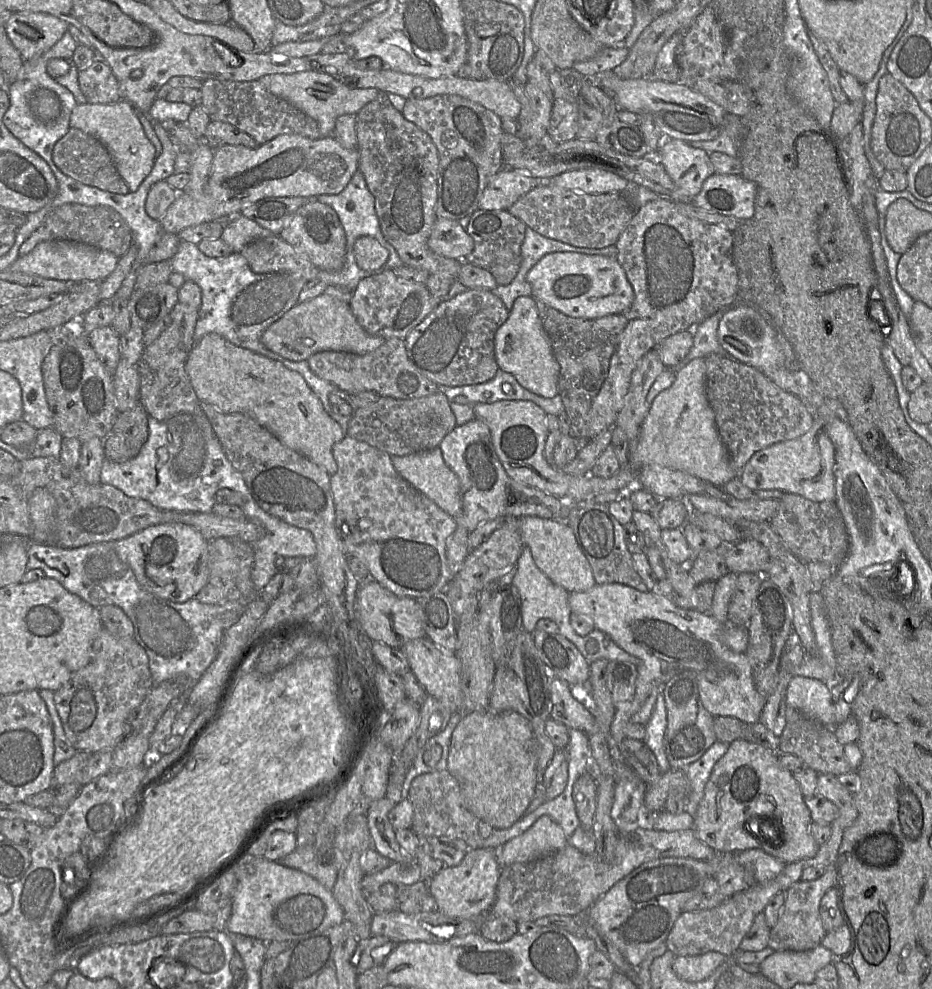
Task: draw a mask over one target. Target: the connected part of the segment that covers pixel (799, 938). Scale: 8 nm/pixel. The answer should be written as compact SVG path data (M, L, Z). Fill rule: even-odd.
M826 868L824 874L813 881L799 881L785 891L785 902L778 921L771 928L768 947L774 951L806 951L819 945L826 934L820 916L820 902L826 892L836 885L836 870Z

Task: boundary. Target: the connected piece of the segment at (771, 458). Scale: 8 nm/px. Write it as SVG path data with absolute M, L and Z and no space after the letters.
M828 398L824 399L820 407L811 413L814 422L804 435L772 444L752 455L739 473L739 479L743 485L751 490L781 490L819 503L835 501L833 475L835 453L825 426L832 418L846 421L846 412L838 400Z

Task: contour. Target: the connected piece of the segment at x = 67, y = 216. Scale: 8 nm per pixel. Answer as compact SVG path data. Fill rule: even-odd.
M66 203L55 208L40 226L21 245L19 256L28 254L39 243L52 240L67 240L83 243L113 253L121 258L133 243L133 235L124 218L109 206L86 206Z

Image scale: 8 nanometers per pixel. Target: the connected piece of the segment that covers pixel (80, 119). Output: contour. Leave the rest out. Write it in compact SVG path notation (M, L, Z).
M121 99L109 104L77 104L71 113L69 125L98 139L108 149L129 190L138 190L153 168L156 151L144 132L139 111L130 102Z

